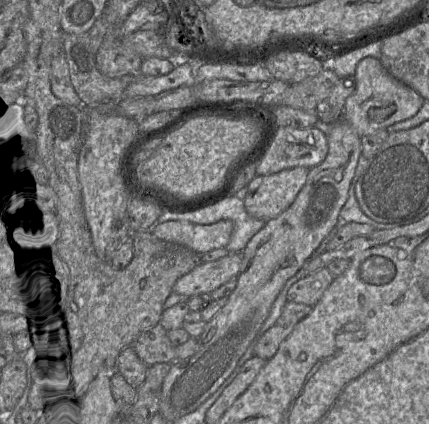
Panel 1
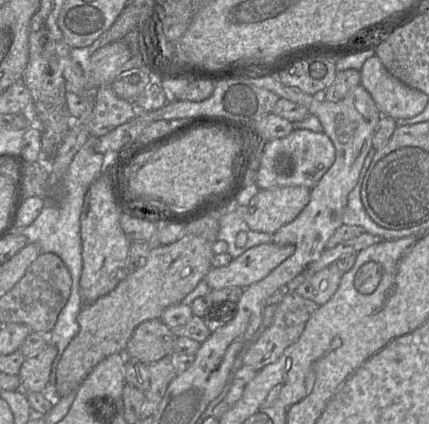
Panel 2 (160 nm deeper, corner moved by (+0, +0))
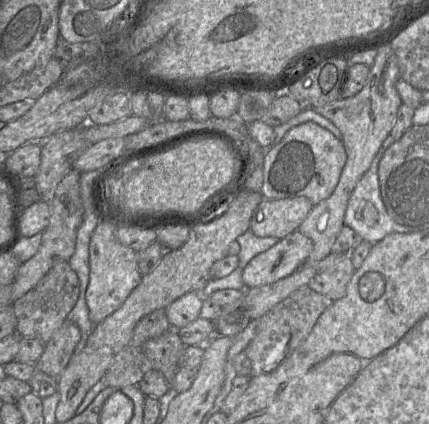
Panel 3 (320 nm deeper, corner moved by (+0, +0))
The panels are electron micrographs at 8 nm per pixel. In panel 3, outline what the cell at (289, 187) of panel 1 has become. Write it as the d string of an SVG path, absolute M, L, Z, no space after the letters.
M306 197L263 199L250 220L250 230L258 237L283 239L298 230L314 204Z

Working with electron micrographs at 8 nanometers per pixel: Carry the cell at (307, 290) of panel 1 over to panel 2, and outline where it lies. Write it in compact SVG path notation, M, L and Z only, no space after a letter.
M333 263L303 282L295 292L319 305L325 304L337 291L343 274Z

